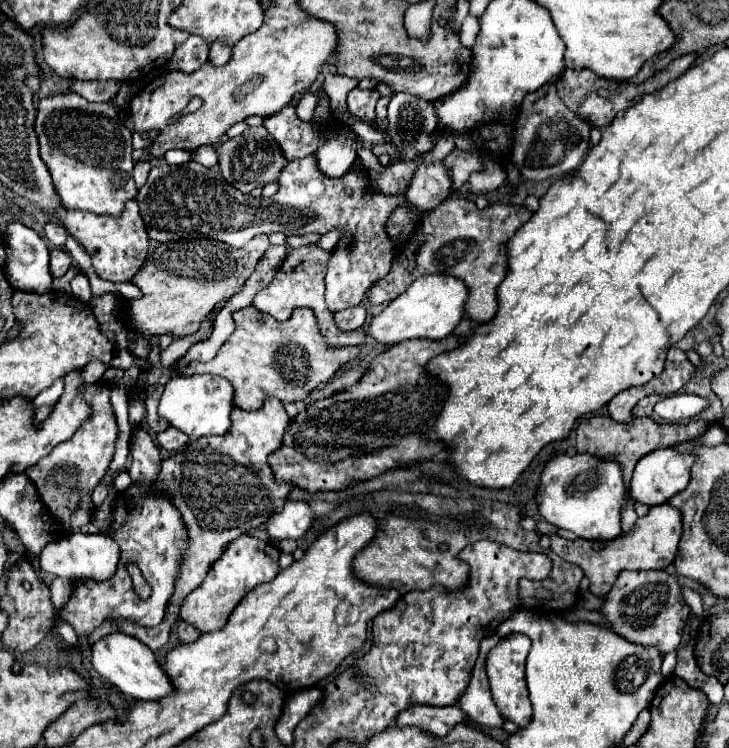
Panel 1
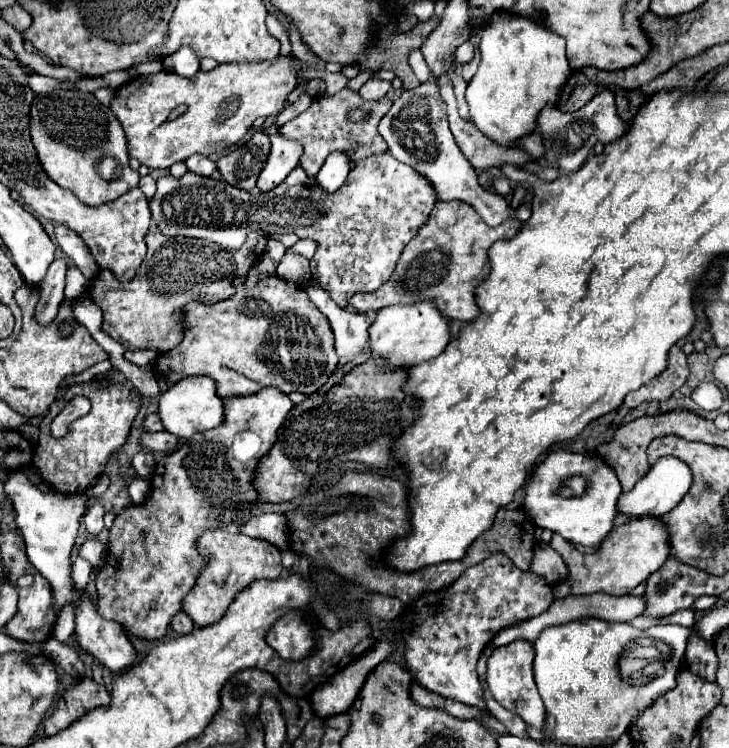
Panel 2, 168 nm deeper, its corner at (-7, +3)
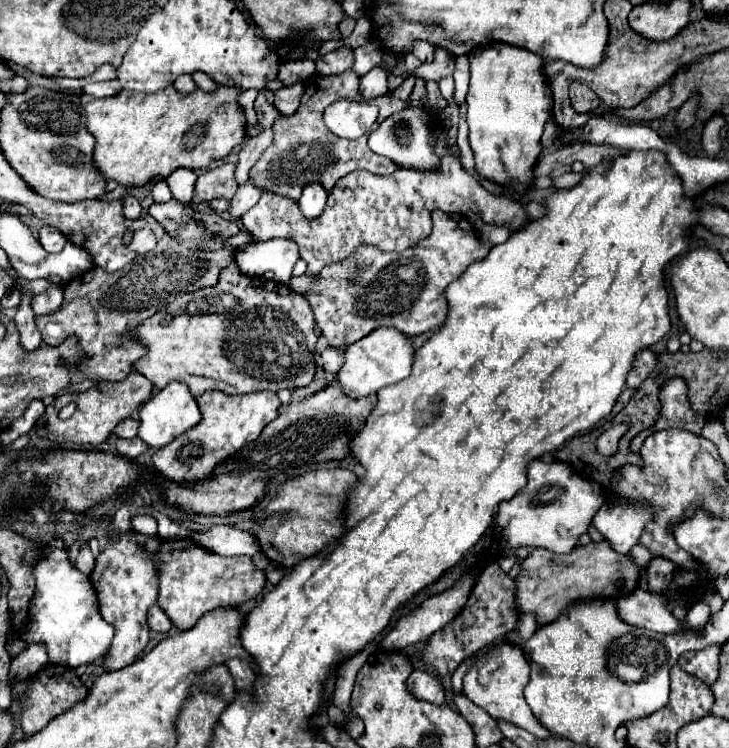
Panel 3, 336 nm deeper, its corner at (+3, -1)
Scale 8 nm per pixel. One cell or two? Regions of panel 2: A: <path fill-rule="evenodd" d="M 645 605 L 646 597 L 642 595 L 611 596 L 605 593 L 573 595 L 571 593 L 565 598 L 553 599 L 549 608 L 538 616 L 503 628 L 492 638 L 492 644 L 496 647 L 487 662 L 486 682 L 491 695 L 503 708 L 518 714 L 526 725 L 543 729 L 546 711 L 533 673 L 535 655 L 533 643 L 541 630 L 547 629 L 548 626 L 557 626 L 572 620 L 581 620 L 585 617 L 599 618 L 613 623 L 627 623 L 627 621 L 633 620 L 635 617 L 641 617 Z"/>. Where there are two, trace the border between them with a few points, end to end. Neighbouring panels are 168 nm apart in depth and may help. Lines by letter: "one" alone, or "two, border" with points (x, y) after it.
A: two, border (532, 643), (528, 639), (517, 638), (496, 647)

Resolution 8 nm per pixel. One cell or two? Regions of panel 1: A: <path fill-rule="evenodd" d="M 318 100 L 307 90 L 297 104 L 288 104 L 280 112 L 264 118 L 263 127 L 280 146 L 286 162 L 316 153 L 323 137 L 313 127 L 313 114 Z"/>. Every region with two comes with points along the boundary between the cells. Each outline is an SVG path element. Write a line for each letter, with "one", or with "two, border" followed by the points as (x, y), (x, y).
A: two, border (296, 104), (295, 113), (302, 120), (311, 122)

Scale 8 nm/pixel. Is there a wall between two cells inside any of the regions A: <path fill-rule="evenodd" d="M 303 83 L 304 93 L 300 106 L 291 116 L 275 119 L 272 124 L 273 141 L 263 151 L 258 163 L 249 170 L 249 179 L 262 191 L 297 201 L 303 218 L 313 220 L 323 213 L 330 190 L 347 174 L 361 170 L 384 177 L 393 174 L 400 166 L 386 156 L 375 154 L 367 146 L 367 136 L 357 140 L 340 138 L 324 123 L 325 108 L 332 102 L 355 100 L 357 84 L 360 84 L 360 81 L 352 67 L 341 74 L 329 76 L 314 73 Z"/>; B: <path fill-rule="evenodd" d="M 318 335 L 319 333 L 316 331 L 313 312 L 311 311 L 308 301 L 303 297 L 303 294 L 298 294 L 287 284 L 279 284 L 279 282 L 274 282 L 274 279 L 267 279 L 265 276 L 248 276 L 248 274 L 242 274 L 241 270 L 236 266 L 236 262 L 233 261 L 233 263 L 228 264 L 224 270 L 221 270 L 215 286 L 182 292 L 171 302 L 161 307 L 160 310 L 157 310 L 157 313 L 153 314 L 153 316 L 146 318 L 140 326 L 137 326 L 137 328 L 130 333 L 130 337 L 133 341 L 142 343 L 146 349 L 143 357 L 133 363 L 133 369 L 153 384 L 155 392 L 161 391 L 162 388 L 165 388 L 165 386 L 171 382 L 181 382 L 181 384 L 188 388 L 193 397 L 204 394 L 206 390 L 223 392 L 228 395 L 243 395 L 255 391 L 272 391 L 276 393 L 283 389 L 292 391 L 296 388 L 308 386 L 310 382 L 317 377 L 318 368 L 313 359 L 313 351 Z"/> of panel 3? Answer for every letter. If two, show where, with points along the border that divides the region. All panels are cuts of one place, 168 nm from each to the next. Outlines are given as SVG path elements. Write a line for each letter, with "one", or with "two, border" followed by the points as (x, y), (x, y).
A: two, border (328, 192), (317, 182), (310, 182), (295, 200)
B: one

